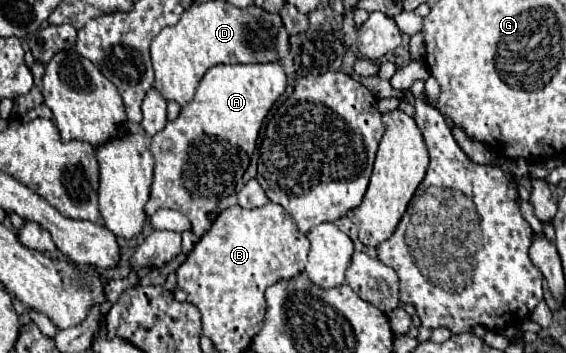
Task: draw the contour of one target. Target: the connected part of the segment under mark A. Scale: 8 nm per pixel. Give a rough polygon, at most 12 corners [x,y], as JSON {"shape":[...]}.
{"shape":[[278,62],[218,64],[156,132],[146,214],[200,238],[286,90]]}

